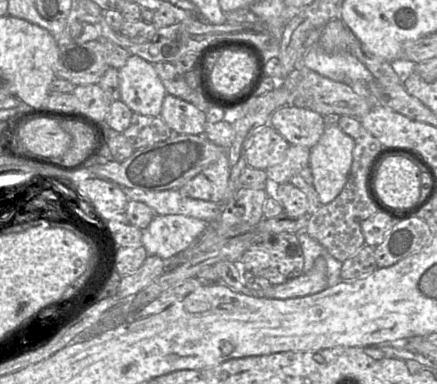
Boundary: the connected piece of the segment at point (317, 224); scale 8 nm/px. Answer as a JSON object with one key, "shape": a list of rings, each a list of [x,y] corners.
{"shape":[[[337,116],[332,122],[336,122],[355,141],[356,159],[352,165],[349,179],[340,194],[332,202],[320,205],[309,215],[304,232],[315,239],[327,254],[344,262],[366,245],[362,223],[377,213],[386,213],[376,197],[373,180],[379,159],[393,146],[382,146],[378,139],[368,132],[355,117]]]}

